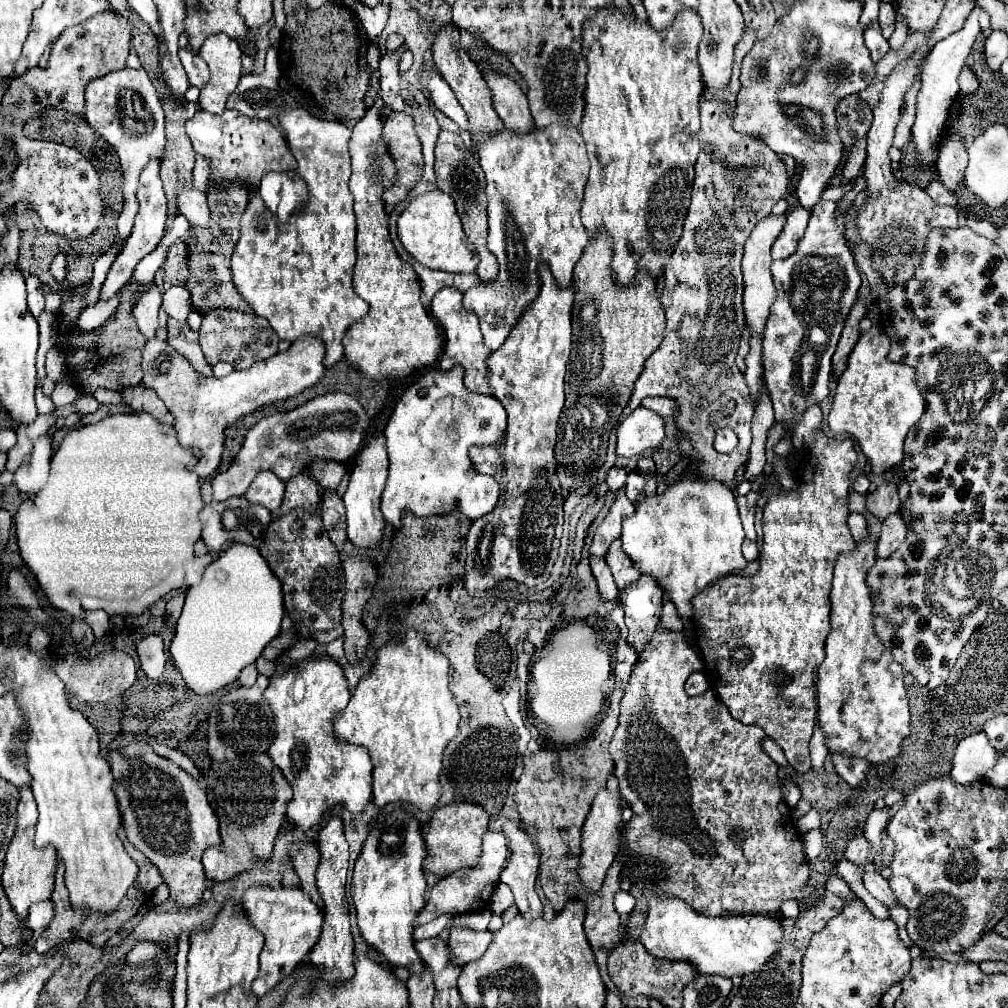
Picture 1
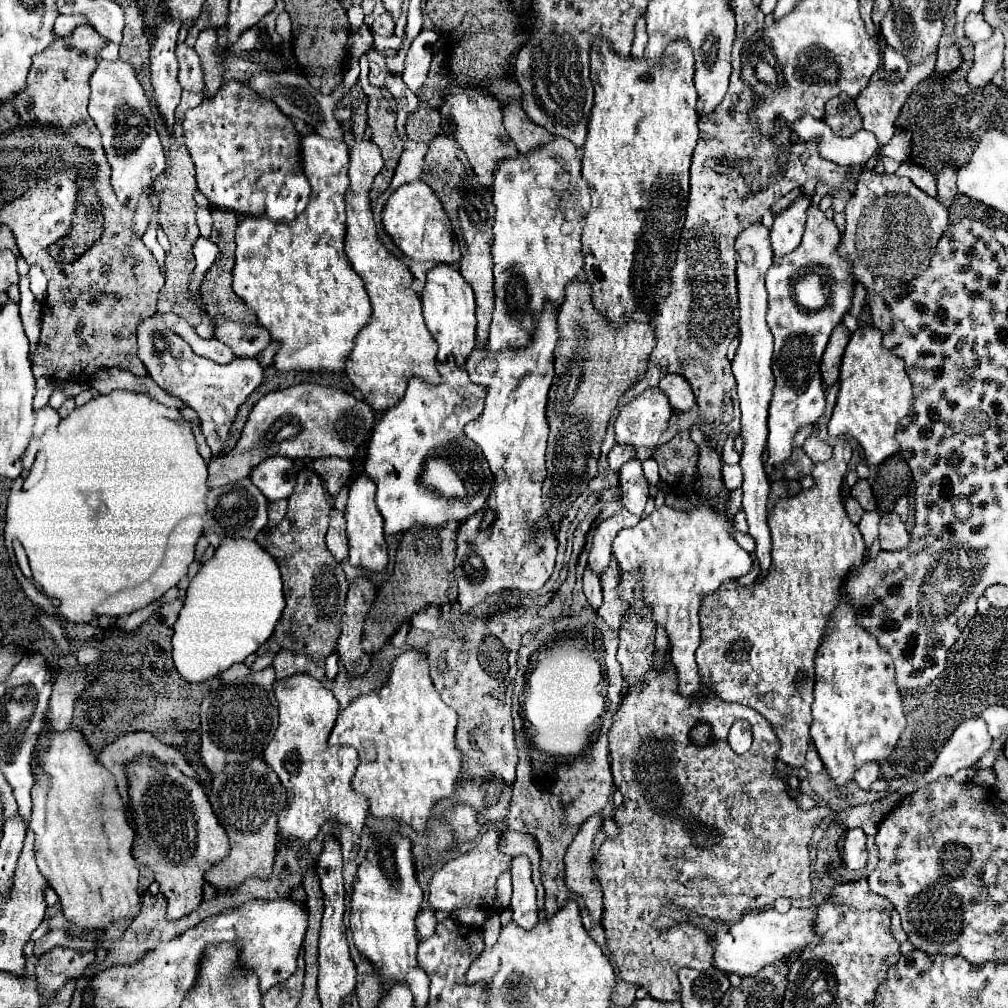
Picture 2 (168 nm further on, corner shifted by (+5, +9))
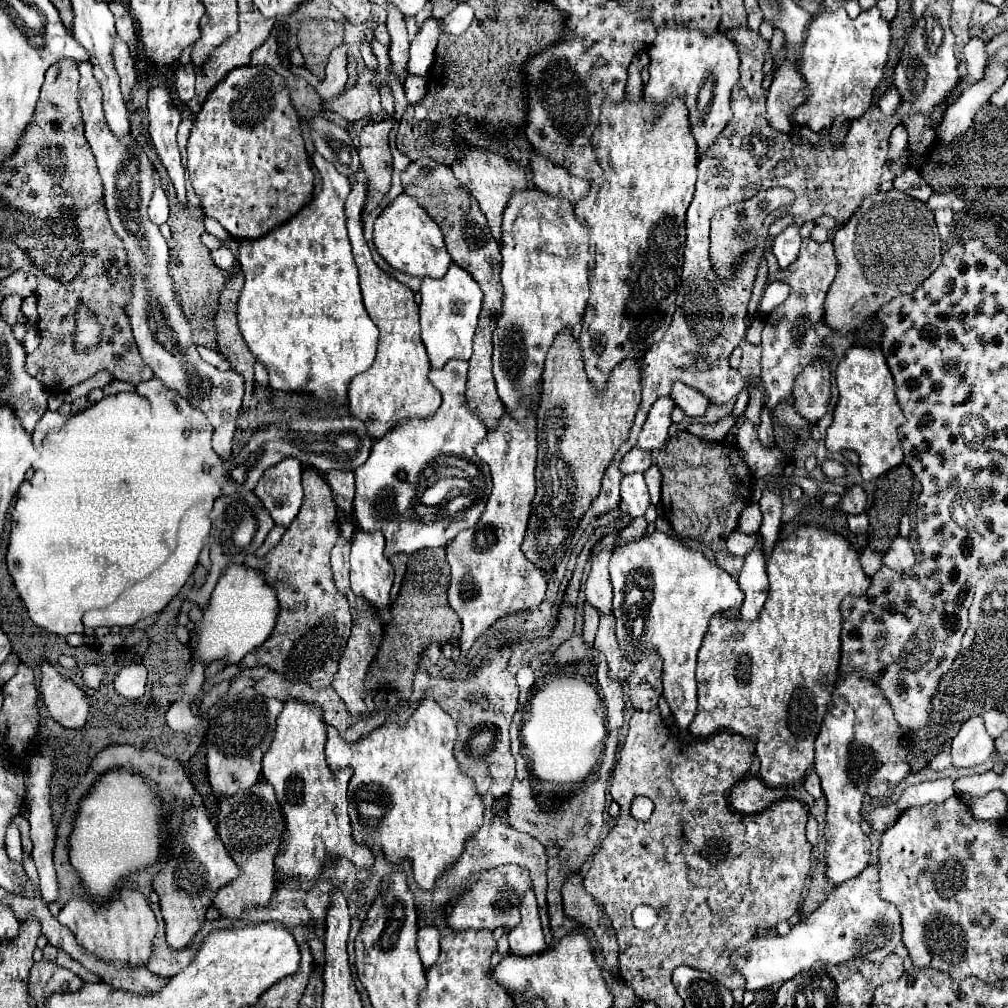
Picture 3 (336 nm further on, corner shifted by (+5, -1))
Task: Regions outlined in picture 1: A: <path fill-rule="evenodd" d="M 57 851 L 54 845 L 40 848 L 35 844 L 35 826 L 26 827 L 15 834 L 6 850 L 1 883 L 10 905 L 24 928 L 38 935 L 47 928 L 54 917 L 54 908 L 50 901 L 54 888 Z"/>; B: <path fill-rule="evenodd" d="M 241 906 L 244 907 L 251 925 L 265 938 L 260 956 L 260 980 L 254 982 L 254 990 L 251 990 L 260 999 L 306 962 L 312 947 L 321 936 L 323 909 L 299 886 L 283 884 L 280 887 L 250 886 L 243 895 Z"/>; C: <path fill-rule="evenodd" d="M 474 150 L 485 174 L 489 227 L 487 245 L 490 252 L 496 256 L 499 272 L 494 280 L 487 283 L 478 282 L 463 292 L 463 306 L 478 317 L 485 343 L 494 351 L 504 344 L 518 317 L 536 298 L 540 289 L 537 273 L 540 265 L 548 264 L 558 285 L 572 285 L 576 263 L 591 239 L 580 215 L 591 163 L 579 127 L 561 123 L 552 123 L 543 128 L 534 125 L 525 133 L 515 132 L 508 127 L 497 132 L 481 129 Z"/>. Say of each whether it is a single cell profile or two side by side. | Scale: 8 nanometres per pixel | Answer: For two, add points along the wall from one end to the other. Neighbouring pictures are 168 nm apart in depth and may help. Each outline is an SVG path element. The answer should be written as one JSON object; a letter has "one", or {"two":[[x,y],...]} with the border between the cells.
{"A":{"two":[[49,899],[34,902],[28,908],[23,924]]},"B":"one","C":"one"}

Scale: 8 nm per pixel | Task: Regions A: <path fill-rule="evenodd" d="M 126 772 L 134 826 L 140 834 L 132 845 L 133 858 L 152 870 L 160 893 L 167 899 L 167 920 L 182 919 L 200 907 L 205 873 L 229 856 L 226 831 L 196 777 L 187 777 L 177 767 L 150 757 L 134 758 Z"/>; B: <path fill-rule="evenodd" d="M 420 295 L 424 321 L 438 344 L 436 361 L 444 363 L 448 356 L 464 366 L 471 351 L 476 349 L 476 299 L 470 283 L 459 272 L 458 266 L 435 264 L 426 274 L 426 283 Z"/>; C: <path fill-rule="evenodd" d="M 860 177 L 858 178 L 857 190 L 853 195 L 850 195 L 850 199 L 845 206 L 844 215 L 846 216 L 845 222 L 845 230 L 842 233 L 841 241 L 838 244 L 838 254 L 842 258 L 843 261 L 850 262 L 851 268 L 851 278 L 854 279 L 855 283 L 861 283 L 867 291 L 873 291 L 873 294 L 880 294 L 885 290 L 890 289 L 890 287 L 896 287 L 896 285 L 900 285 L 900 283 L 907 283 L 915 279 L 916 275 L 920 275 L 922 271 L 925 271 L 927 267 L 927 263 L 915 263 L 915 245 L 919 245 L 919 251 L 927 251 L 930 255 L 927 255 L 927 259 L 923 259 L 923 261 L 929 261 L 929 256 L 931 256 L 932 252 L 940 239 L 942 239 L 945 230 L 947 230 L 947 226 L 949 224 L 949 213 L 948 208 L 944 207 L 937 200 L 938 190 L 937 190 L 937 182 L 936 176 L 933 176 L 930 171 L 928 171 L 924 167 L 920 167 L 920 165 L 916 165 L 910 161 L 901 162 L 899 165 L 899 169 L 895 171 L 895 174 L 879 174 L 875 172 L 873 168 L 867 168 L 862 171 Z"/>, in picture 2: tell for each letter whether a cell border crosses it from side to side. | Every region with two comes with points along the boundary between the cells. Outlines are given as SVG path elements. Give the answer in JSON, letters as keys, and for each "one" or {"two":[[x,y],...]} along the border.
{"A":"one","B":"one","C":{"two":[[895,174],[906,176],[926,194],[935,197]]}}

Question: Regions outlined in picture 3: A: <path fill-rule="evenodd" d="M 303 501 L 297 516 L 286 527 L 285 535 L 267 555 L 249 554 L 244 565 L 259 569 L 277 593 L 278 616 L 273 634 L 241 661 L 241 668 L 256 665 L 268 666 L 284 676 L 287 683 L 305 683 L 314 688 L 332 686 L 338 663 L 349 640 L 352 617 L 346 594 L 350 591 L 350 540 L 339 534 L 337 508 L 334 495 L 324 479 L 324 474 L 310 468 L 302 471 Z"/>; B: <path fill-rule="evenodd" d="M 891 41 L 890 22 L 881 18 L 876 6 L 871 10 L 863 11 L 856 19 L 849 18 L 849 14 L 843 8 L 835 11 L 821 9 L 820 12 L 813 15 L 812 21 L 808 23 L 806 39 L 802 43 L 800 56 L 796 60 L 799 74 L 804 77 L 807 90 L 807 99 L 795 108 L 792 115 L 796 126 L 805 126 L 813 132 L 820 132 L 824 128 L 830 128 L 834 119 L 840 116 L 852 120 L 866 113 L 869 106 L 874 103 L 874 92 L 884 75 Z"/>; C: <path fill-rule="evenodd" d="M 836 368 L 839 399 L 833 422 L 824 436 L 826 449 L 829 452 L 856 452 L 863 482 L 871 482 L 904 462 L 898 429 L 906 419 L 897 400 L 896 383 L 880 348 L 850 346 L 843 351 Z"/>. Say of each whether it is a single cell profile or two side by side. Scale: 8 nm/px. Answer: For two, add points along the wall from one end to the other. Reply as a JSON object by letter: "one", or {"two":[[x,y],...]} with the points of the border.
{"A":{"two":[[340,536],[330,551],[329,564],[335,586],[345,594]]},"B":"one","C":"one"}

